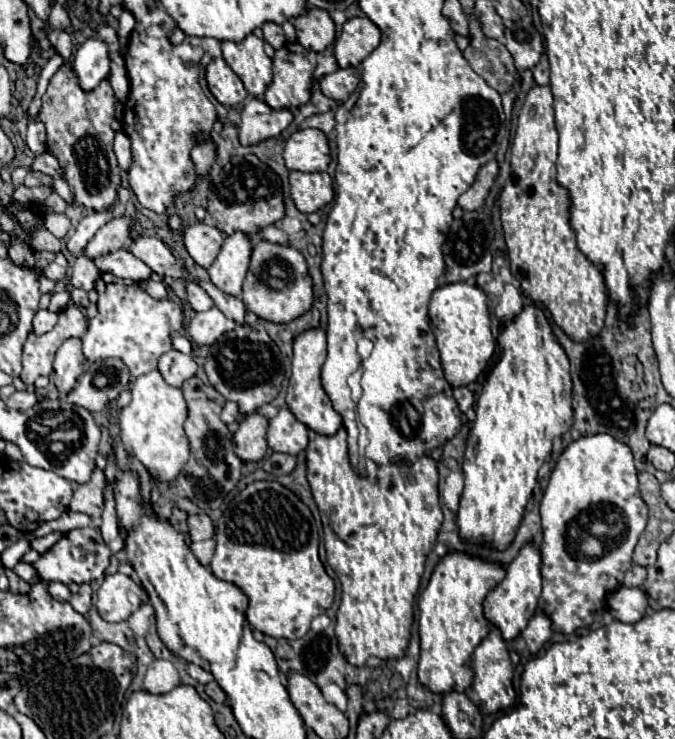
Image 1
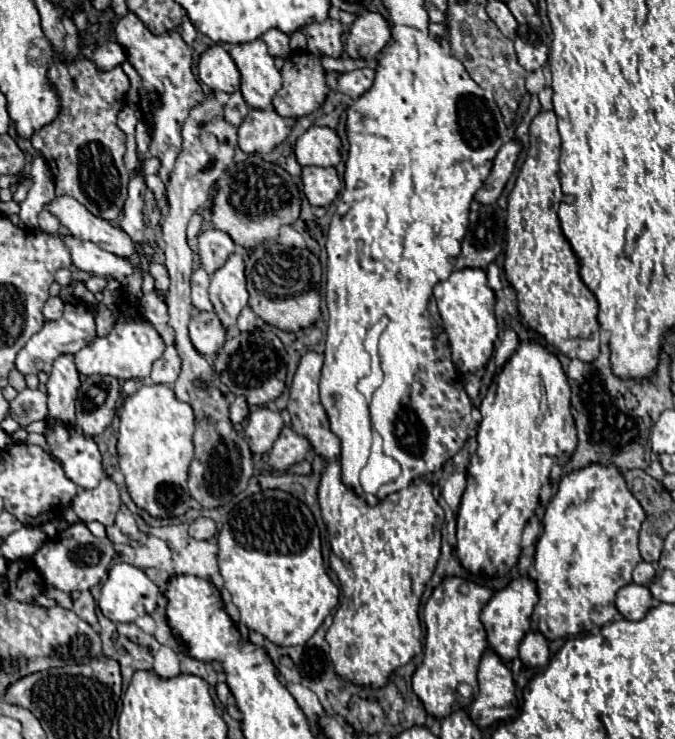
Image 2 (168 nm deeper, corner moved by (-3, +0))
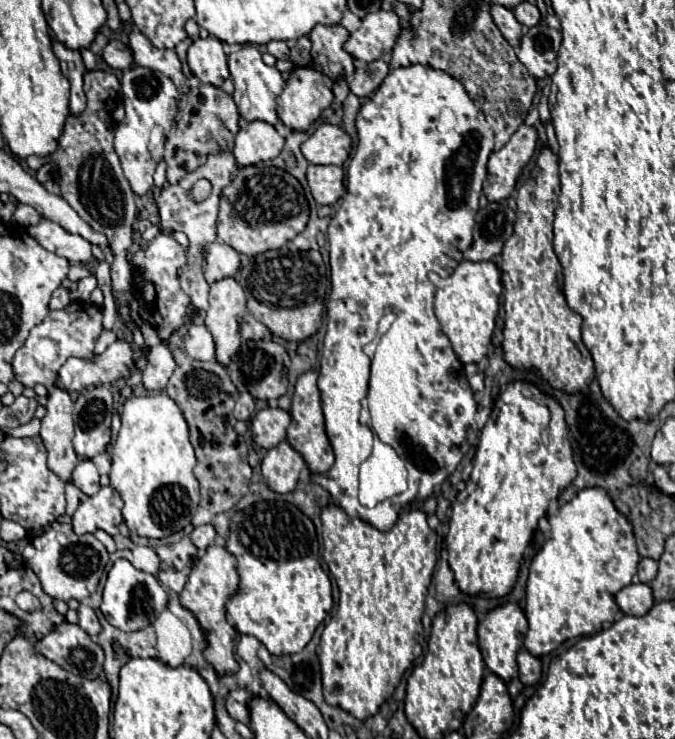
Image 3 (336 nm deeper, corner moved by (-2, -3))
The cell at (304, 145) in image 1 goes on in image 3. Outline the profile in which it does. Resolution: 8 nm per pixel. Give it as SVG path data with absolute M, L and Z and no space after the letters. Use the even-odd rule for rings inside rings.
M322 123L304 143L302 155L312 165L342 165L352 149L350 137L338 125Z

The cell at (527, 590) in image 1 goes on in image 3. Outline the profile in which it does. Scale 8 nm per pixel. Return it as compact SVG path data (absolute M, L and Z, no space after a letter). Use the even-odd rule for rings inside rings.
M520 603L498 605L498 607L490 609L478 623L478 643L480 643L480 651L482 651L482 657L484 657L484 663L492 673L496 673L506 683L512 677L518 675L516 655L522 649L526 631L528 631L528 621L526 621L526 613L520 607Z

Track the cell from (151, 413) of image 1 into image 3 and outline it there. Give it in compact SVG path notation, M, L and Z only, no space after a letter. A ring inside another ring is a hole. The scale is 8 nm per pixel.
M166 393L158 395L142 395L142 397L132 397L124 403L122 407L122 429L118 433L118 439L112 449L112 471L110 471L110 487L114 487L122 501L124 501L124 521L130 531L138 533L140 537L150 537L150 539L162 539L168 537L192 521L192 513L198 507L200 501L200 491L198 491L198 481L192 473L196 465L194 449L190 445L190 433L188 433L188 423L184 421L184 413L176 401L172 401Z

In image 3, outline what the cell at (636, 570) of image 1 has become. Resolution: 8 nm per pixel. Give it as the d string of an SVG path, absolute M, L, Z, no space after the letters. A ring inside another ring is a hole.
M642 559L638 565L638 579L642 583L650 583L658 573L658 563L654 559Z

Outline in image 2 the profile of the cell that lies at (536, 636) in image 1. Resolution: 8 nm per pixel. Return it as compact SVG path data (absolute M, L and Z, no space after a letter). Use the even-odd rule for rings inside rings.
M529 632L519 646L519 658L525 666L533 666L533 668L545 666L549 660L549 648L543 634Z

